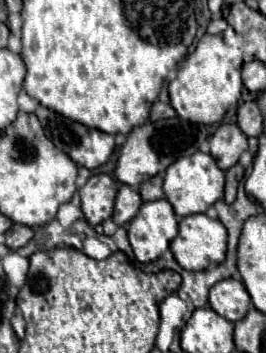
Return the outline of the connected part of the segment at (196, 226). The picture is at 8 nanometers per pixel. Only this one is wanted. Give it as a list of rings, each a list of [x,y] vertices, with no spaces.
[[[198,213],[180,219],[180,231],[170,243],[170,251],[186,271],[204,271],[226,259],[226,245],[226,227],[218,219]]]

